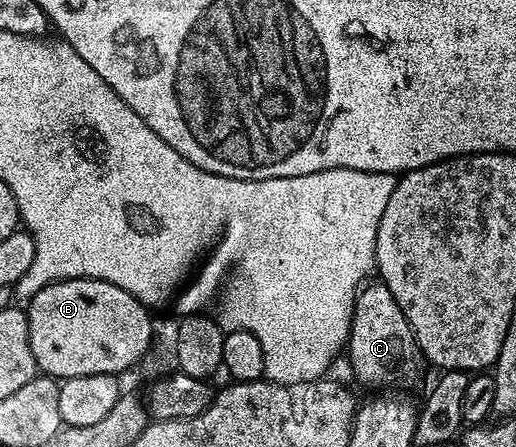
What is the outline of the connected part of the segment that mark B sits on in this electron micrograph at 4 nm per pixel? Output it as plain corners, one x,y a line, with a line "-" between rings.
60,280
43,286
27,302
31,354
35,354
38,369
58,381
83,378
91,374
117,376
128,368
136,369
151,346
154,317
146,305
139,303
127,290
111,286
102,280

